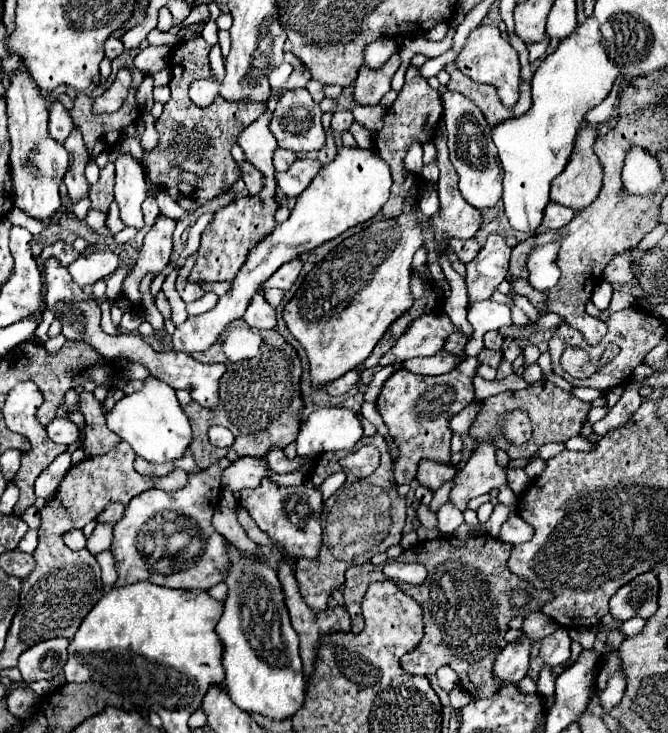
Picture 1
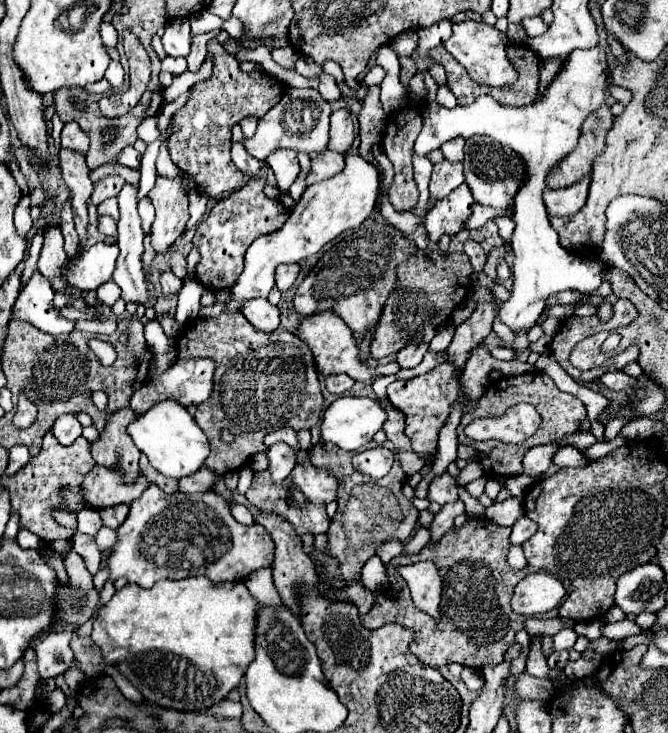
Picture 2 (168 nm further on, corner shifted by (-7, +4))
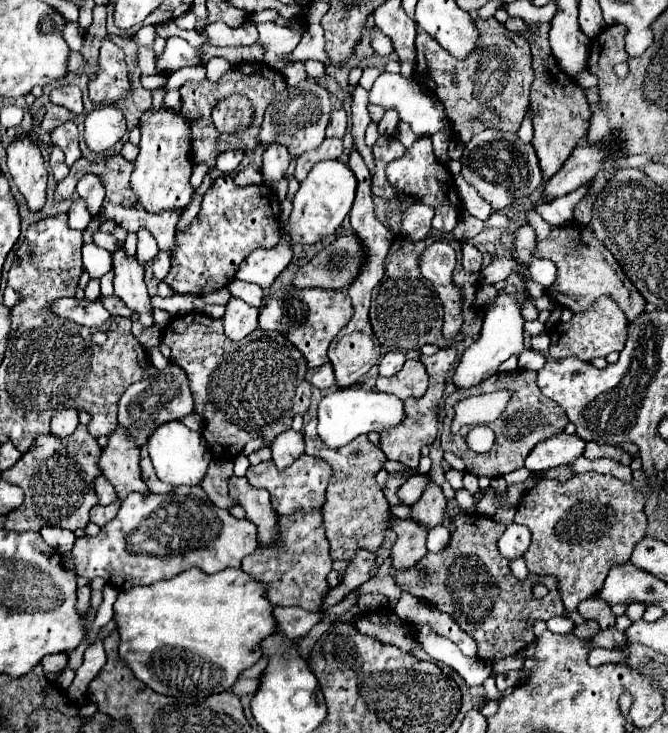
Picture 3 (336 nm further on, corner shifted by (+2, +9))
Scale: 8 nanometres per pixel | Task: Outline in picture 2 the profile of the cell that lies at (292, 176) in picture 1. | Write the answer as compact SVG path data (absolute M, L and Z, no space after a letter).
M323 152L311 162L311 172L307 174L307 184L321 182L325 178L331 178L339 174L345 166L345 156L337 152Z

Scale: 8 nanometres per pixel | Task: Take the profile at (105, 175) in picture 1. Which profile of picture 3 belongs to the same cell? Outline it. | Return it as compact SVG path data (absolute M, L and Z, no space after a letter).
M84 175L76 185L76 193L86 201L86 207L92 213L92 217L96 217L106 195L102 181L96 175Z

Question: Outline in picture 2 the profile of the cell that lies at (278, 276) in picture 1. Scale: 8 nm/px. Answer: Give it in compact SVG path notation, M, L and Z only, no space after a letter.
M281 264L275 270L275 286L281 292L287 292L299 276L299 264Z

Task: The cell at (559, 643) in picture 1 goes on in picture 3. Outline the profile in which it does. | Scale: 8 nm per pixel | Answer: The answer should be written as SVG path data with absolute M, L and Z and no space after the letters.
M564 615L552 617L552 619L548 619L546 623L548 623L548 629L554 631L554 633L568 633L570 629L574 629L574 623L572 623L568 617L564 617Z

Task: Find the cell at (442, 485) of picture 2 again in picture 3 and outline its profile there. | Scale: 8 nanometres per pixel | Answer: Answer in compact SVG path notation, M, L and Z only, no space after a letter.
M428 483L422 497L412 505L410 519L418 521L426 529L432 529L444 523L444 507L446 497L442 495L442 489L436 483Z

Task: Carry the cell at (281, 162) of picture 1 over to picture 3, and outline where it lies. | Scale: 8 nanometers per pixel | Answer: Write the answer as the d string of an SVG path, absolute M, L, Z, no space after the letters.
M268 145L264 151L264 167L262 167L262 175L264 175L264 183L270 187L276 187L278 181L284 177L284 171L290 165L290 155L288 149L282 145Z

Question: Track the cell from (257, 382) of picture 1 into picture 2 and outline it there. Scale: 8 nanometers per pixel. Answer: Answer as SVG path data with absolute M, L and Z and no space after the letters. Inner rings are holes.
M221 312L217 318L197 318L187 332L183 332L177 340L179 358L215 358L217 360L217 382L213 394L207 402L197 406L195 422L209 438L211 454L207 456L205 466L215 474L225 474L231 470L239 470L249 456L259 454L265 450L263 438L283 426L293 430L309 430L317 424L321 410L323 410L323 396L319 390L315 360L311 348L293 332L285 328L277 328L273 332L259 332L255 330L241 312ZM229 428L235 434L233 444L223 444L219 438L219 430Z

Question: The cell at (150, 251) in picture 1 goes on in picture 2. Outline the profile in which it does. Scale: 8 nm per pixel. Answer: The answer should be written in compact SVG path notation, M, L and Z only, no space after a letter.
M157 178L155 188L149 192L149 198L155 206L155 222L151 228L151 244L155 252L167 252L173 242L183 234L183 228L189 220L187 194L181 188L181 180Z

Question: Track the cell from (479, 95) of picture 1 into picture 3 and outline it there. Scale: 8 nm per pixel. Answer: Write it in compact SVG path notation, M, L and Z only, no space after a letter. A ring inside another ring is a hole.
M494 17L476 19L476 27L480 33L478 49L466 61L458 61L438 41L434 41L428 33L418 33L416 37L416 81L422 81L430 91L442 101L446 115L454 121L454 135L466 143L482 129L500 129L516 133L522 125L522 119L530 105L530 85L534 81L532 71L532 55L530 45L518 33L512 33L498 23ZM480 109L494 109L504 125L480 125L478 113Z

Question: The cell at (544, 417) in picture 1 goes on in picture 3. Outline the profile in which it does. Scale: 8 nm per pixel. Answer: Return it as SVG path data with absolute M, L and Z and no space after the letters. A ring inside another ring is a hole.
M516 371L516 373L498 373L490 379L486 379L482 385L474 387L474 389L468 389L468 391L454 391L446 401L444 401L444 411L446 411L446 417L442 421L442 449L444 451L450 451L454 455L458 455L464 463L466 463L466 473L472 473L476 477L484 475L484 477L500 477L504 473L510 473L514 469L520 469L524 467L524 459L528 457L530 449L534 449L536 443L540 441L546 441L548 437L556 435L556 433L562 433L566 423L568 423L568 417L566 413L560 409L558 403L554 403L552 399L544 397L542 391L538 389L536 385L536 377L538 373L536 371ZM498 389L510 389L514 395L506 407L506 411L490 423L490 429L494 431L496 435L496 441L494 441L494 447L490 449L490 453L484 453L484 455L478 455L474 451L468 449L466 441L464 441L464 435L468 433L468 427L462 427L460 433L452 433L450 431L450 423L454 419L454 405L456 401L470 397L471 395L482 395L482 393L494 393Z

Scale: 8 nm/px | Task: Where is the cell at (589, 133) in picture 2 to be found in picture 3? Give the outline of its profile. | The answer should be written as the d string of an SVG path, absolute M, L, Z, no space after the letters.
M526 23L528 31L540 29L538 37L528 35L526 41L530 43L532 51L532 69L534 69L534 83L532 83L532 123L534 123L534 149L540 159L540 169L544 173L544 179L550 179L556 175L556 171L564 165L564 161L570 157L570 151L580 143L580 139L586 135L590 125L590 107L584 89L580 89L574 79L570 79L566 73L560 71L558 63L554 61L552 49L548 45L548 31L550 23Z

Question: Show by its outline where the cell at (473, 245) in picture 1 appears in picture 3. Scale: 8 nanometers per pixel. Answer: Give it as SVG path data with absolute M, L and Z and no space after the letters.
M464 243L462 245L462 267L466 269L466 271L480 271L482 269L482 255L480 255L480 251L474 247L474 245L470 245L470 243Z

